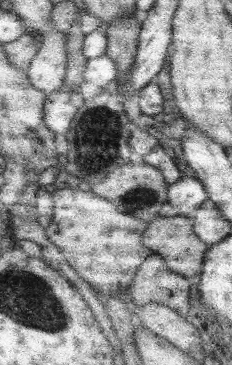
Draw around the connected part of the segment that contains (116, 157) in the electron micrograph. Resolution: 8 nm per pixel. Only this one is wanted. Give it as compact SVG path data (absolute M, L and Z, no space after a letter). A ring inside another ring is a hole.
M102 91L96 97L84 101L84 105L76 111L76 115L70 123L70 129L66 133L66 139L68 139L66 159L68 161L62 167L66 173L70 173L90 185L90 183L102 181L112 169L116 169L122 163L140 163L142 161L138 155L134 155L128 149L130 125L120 107L122 105L108 91Z

